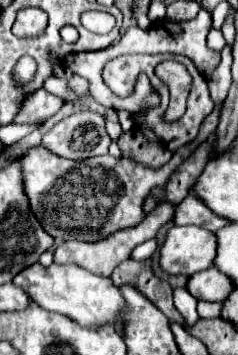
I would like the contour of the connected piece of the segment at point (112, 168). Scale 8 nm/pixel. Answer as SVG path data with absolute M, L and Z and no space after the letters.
M214 106L214 110L204 120L194 142L178 148L168 164L158 170L136 164L128 158L112 158L112 156L96 156L86 160L68 160L60 158L42 144L26 148L16 160L24 170L24 192L28 194L28 204L32 214L38 218L40 226L54 240L84 240L94 242L110 236L116 230L136 226L144 220L144 194L154 186L162 186L172 176L172 170L196 150L200 142L206 142L212 132L218 128L222 106Z

